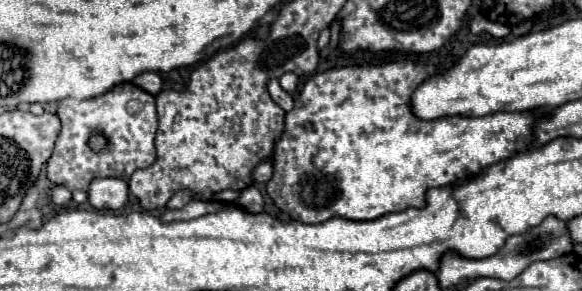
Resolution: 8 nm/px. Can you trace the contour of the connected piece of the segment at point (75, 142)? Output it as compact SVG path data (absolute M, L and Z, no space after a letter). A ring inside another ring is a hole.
M121 83L111 91L85 101L67 97L59 101L57 115L63 127L55 143L55 151L47 161L47 177L55 185L63 185L71 191L87 191L91 181L97 177L119 177L123 181L129 181L133 171L145 169L155 161L155 97L133 83ZM93 129L101 129L109 137L109 147L105 149L105 153L95 153L87 145L89 133Z

